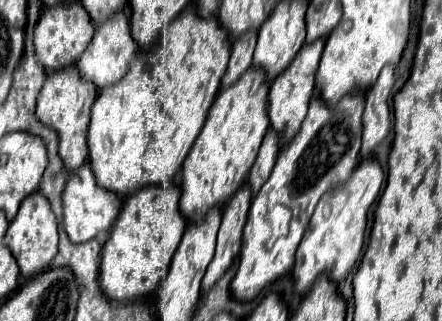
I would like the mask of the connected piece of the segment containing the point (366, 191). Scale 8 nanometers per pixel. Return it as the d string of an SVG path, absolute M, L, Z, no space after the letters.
M365 158L359 162L359 166L345 184L327 192L319 201L311 216L309 228L299 244L299 254L303 258L303 264L295 270L295 290L299 294L305 294L319 274L327 274L333 282L345 280L361 254L367 226L367 210L375 202L381 184L383 170L379 162L375 158Z

